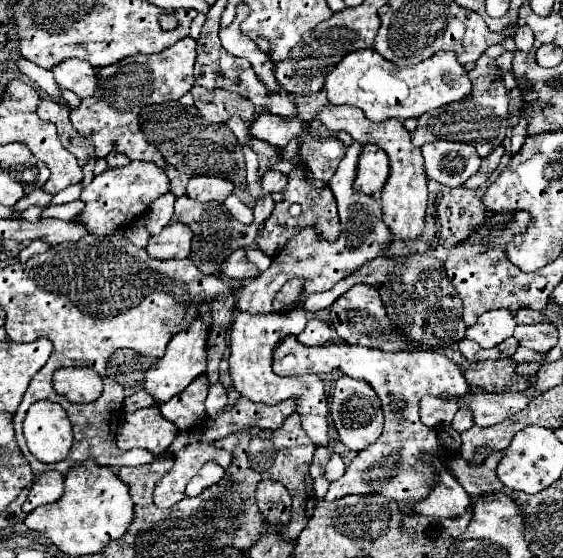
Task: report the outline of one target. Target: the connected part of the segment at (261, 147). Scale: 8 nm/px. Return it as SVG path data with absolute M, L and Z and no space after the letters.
M253 139L251 147L259 157L259 175L263 177L267 171L271 171L271 165L281 159L281 153L275 147L271 147L267 141L261 141L261 139Z

